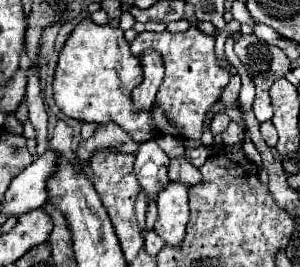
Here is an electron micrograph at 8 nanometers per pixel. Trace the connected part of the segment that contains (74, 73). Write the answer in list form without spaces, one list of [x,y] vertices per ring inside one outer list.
[[[85,18],[83,22],[79,22],[73,28],[63,50],[59,52],[59,60],[57,60],[57,68],[55,68],[55,76],[53,76],[53,100],[65,116],[75,118],[75,120],[83,120],[83,122],[95,122],[95,124],[115,122],[121,128],[125,128],[125,132],[137,144],[141,144],[141,142],[145,142],[157,134],[153,130],[153,122],[149,122],[149,114],[135,114],[133,112],[131,90],[135,86],[139,86],[141,80],[143,80],[143,70],[141,70],[137,58],[131,56],[129,44],[123,36],[123,30],[111,28],[109,24],[99,26],[91,18]]]

